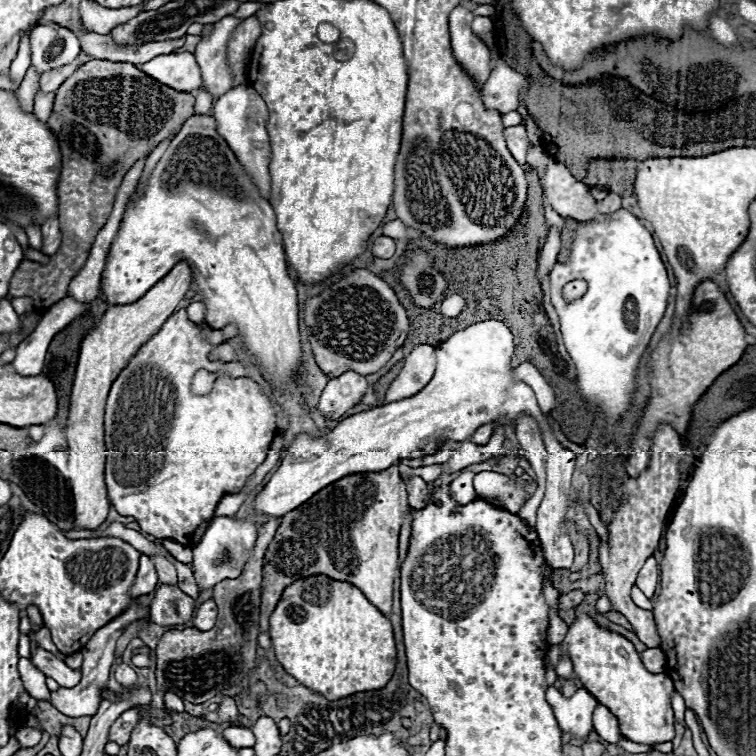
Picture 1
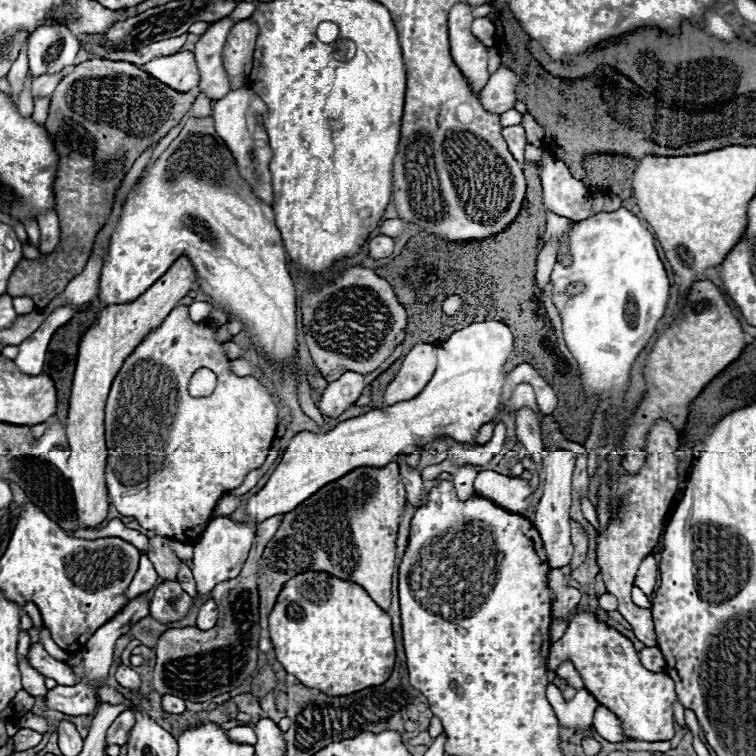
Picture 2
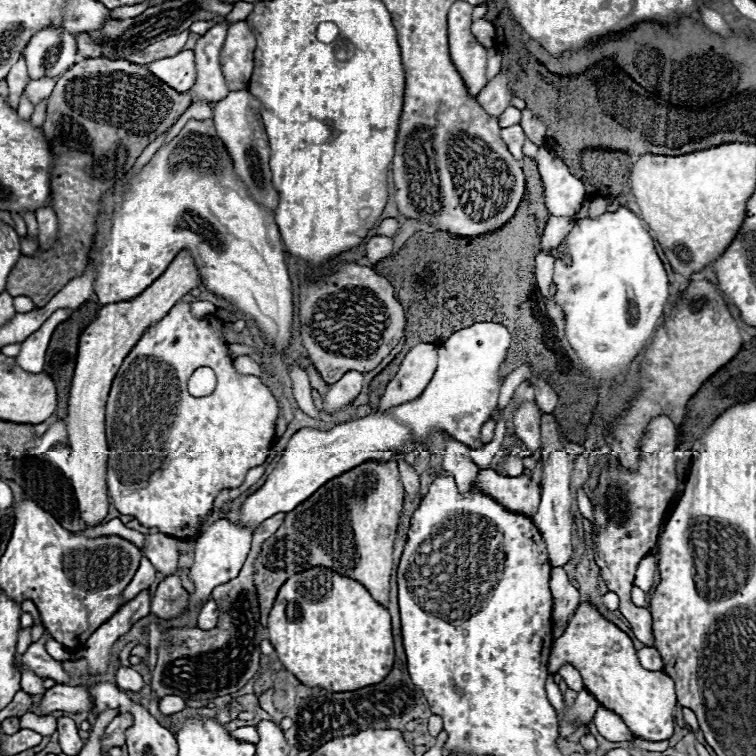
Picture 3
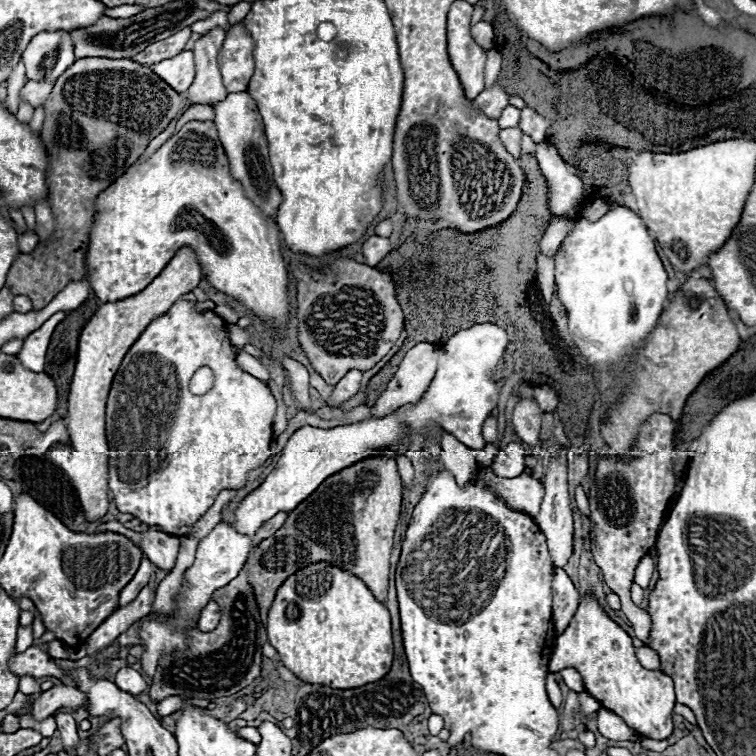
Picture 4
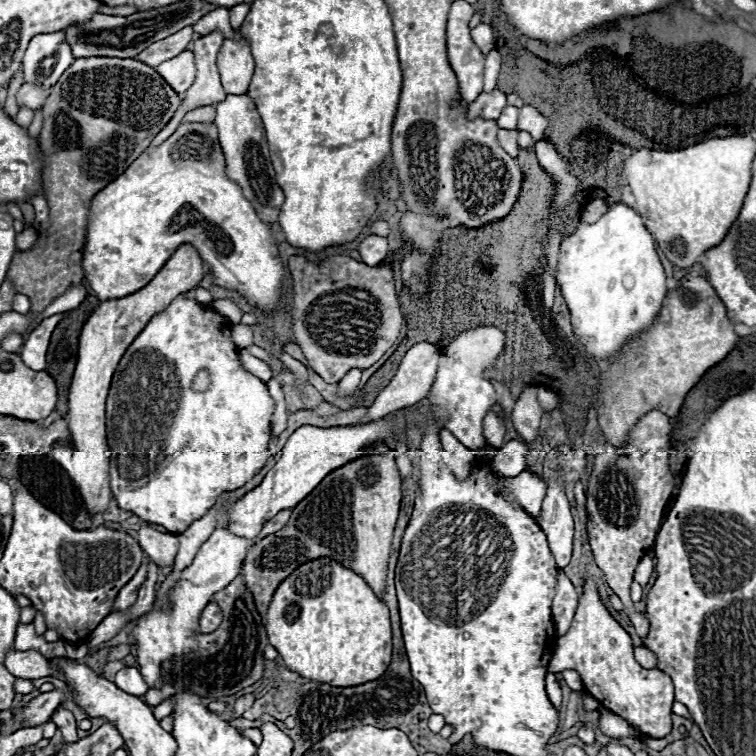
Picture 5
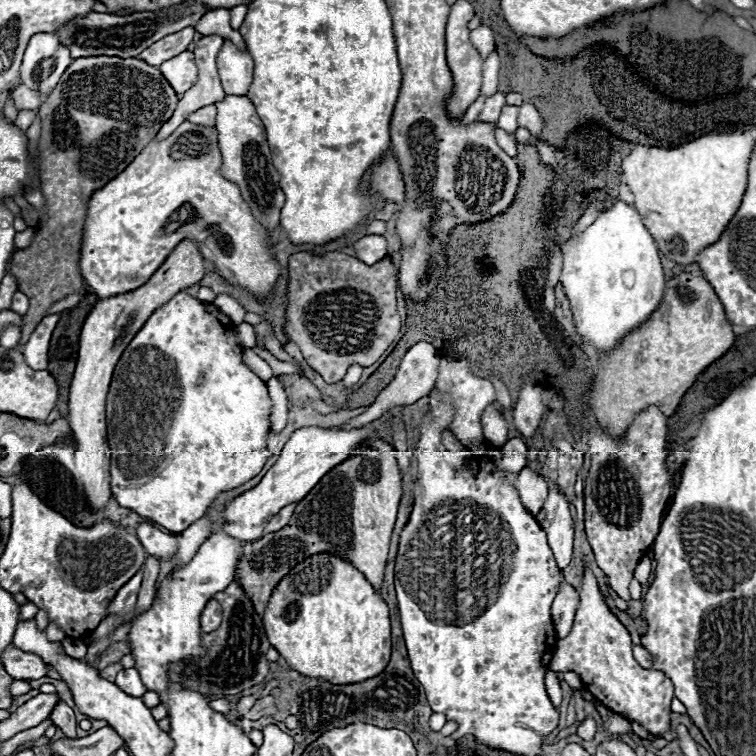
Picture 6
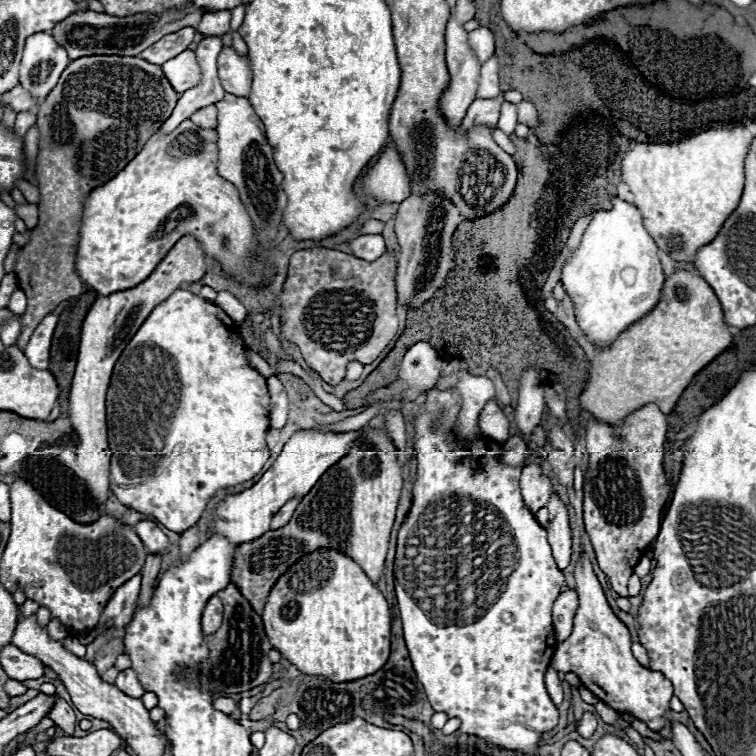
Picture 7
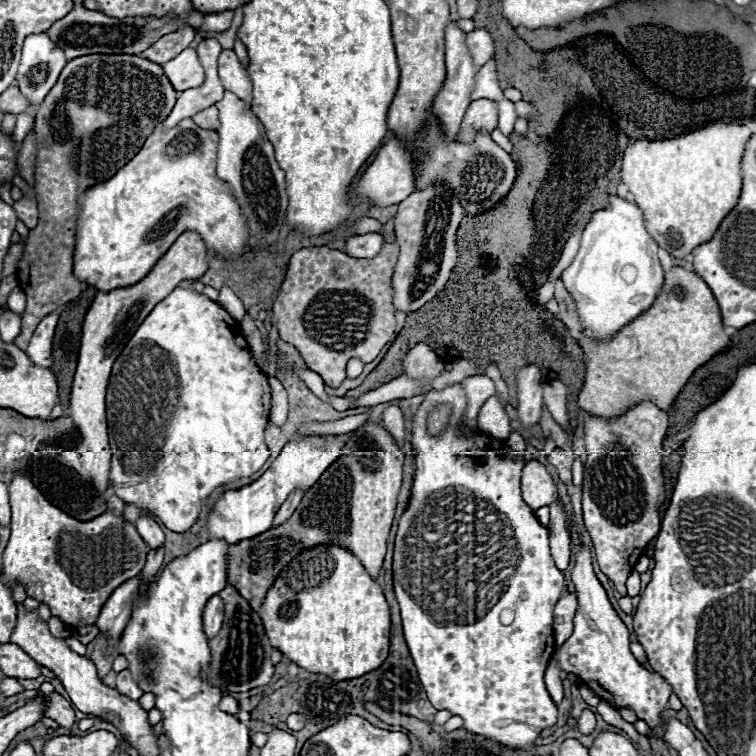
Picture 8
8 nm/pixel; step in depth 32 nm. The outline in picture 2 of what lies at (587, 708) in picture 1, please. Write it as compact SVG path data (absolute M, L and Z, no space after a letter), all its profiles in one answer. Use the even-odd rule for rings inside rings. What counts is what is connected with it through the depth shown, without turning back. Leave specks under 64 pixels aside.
M548 682L546 694L548 694L548 702L552 704L562 726L582 730L582 732L586 732L590 728L594 712L600 704L585 688L578 690L574 698L567 701L564 700L562 692L552 682Z

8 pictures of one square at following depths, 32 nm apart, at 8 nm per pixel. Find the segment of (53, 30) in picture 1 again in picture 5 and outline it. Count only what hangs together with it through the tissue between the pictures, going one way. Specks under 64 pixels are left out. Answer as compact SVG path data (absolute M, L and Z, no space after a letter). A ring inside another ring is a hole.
M60 32L36 34L22 60L22 78L26 84L52 88L72 62L72 52L64 38L60 38Z

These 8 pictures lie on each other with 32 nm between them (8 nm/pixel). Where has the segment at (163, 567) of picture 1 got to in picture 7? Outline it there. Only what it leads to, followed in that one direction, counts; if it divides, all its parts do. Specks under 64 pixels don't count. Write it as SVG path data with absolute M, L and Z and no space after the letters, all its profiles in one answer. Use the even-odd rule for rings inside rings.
M140 520L136 524L136 532L140 534L142 542L146 544L146 548L150 552L166 552L166 546L168 546L168 538L166 534L156 526L156 522L152 520Z

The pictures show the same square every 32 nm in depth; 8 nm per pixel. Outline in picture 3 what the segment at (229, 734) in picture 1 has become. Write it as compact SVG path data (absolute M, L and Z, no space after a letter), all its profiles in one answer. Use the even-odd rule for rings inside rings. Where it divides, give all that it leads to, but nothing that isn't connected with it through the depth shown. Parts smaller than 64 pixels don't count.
M242 726L242 728L236 728L232 730L232 736L234 738L240 738L242 742L252 742L252 744L258 744L258 732L254 726Z

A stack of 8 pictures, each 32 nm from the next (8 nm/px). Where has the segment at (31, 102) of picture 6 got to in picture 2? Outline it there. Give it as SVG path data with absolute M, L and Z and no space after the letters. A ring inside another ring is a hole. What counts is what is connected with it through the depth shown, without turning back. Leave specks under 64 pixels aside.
M68 66L68 68L64 68L60 74L42 74L40 78L36 78L34 82L32 82L32 86L30 86L30 92L32 92L32 98L36 100L36 98L44 98L44 96L50 96L52 92L54 92L54 88L58 86L58 82L60 82L60 78L64 76L64 74L68 74L68 70L72 70L72 66Z

